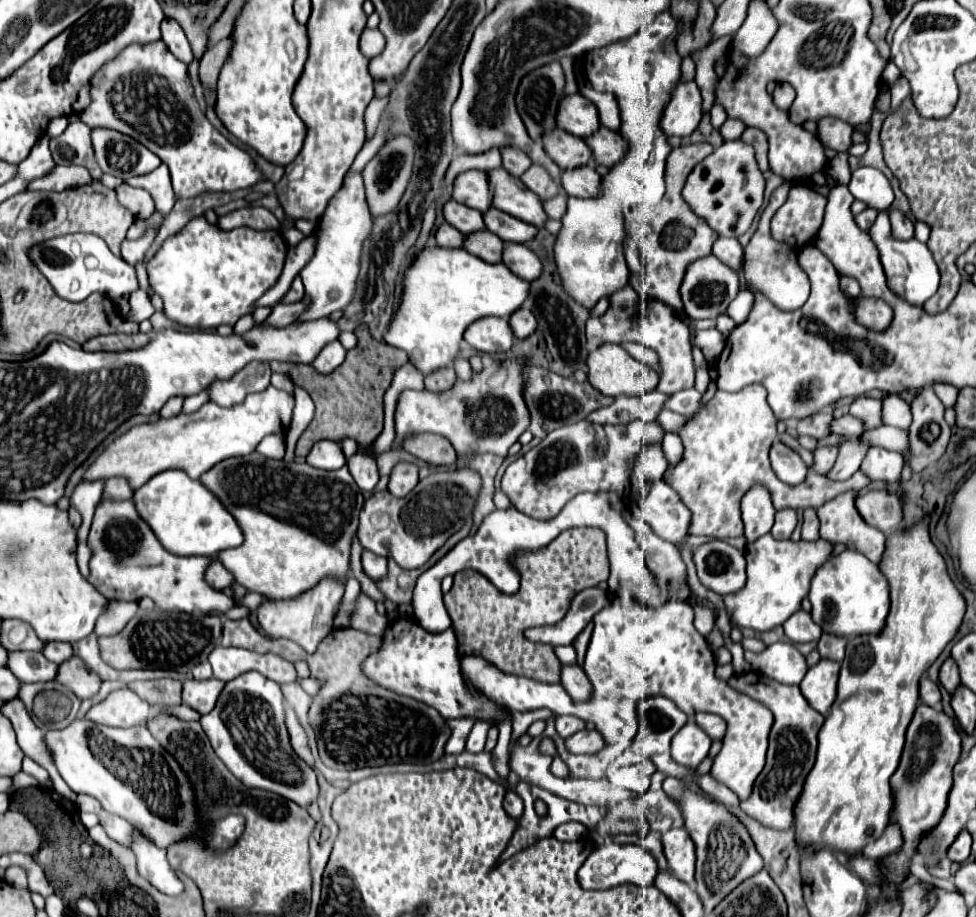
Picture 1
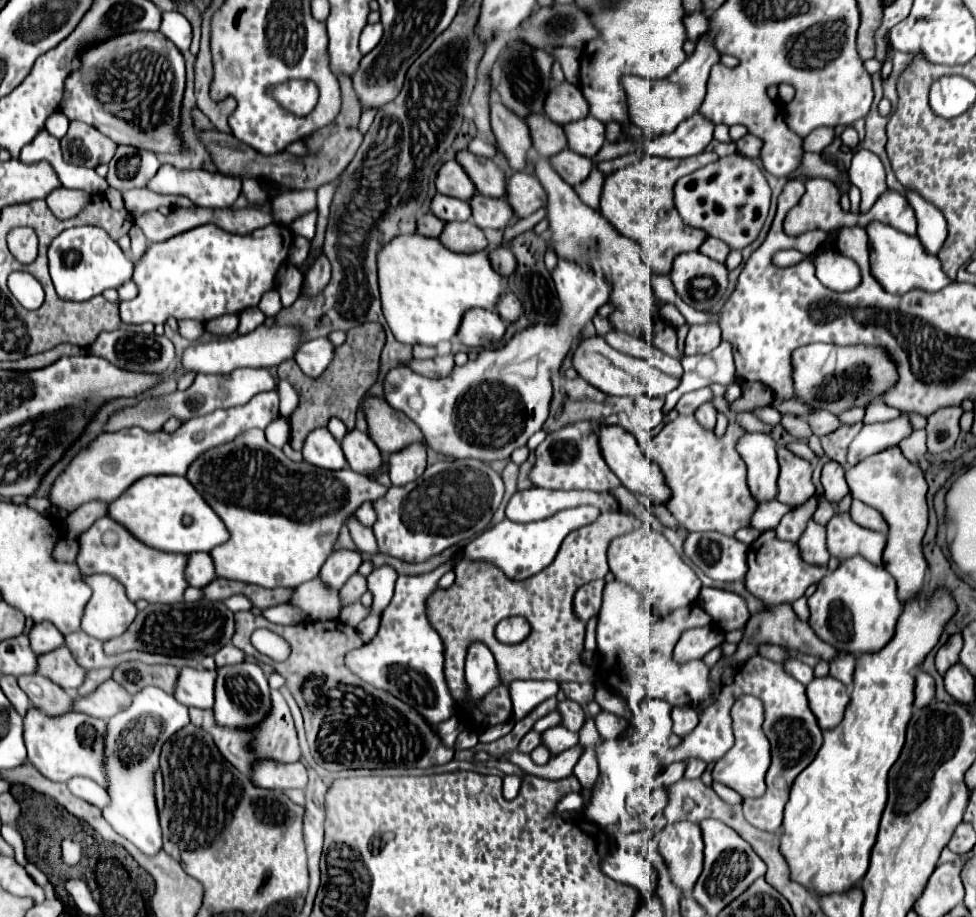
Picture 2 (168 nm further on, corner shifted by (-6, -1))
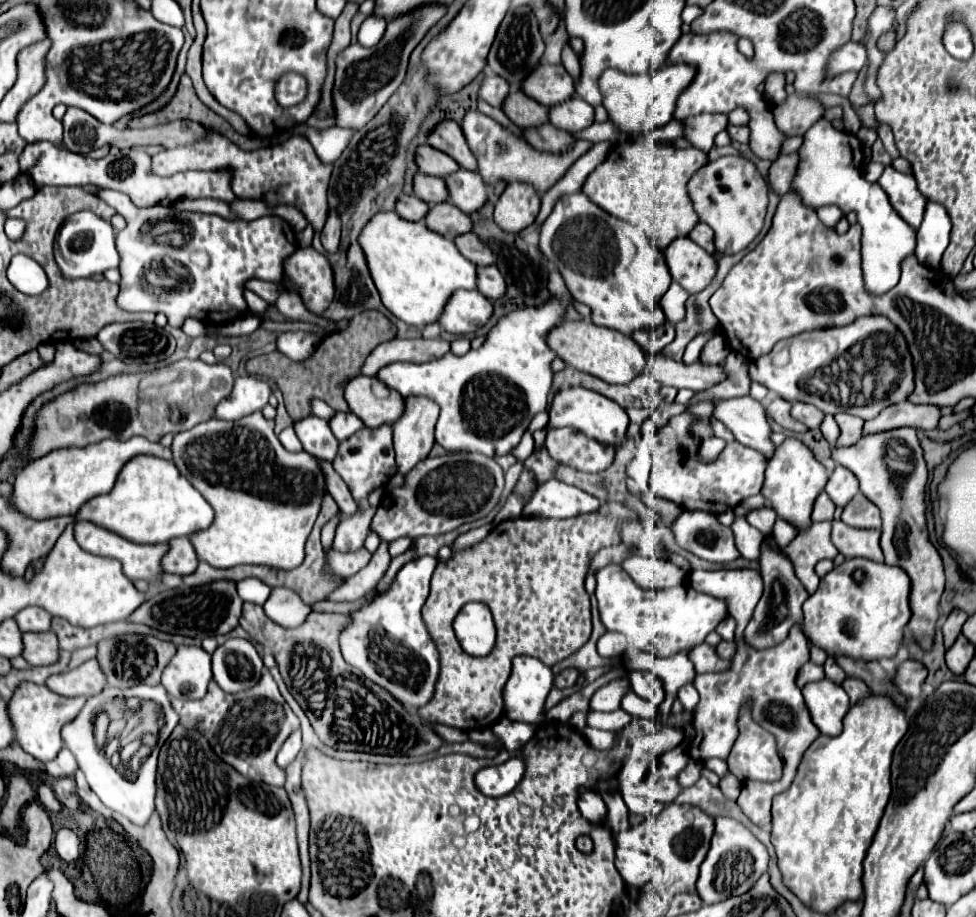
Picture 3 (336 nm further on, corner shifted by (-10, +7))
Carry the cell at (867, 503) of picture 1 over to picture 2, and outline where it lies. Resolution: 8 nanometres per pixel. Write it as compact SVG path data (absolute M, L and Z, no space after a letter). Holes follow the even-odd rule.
M853 499L851 509L849 509L849 515L851 515L851 519L853 519L857 525L861 525L861 527L865 527L865 529L879 531L879 533L885 533L885 531L887 531L887 523L883 521L881 513L879 513L877 509L873 509L873 507L869 507L869 505L857 501L857 499Z

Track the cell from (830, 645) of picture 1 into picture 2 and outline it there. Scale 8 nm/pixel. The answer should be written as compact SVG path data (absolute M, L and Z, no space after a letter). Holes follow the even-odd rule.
M841 653L837 659L831 661L829 675L849 687L853 683L853 669L855 669L855 657Z

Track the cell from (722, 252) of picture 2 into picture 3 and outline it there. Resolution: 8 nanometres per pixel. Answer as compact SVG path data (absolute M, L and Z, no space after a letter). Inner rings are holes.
M697 223L697 227L689 233L689 237L701 245L703 249L707 249L709 253L715 253L715 233L711 227L707 227L707 223Z

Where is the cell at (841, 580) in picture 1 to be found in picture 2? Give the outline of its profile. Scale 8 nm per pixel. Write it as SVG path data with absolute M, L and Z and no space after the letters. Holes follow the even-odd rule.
M851 557L841 561L841 565L823 577L817 583L817 591L809 597L809 625L817 633L817 637L829 645L833 645L841 653L863 655L863 653L877 653L881 651L895 635L895 623L903 611L903 605L897 599L897 585L893 575L885 571L883 565L871 565L863 557Z

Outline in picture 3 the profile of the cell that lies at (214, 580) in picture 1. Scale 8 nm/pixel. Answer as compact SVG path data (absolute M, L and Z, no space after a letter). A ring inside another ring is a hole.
M171 539L169 541L169 555L163 559L163 567L167 573L177 575L191 575L199 565L195 547L189 539Z

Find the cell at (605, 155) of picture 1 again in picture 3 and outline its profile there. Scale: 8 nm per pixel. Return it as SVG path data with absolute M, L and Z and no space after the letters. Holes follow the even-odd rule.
M573 99L573 103L553 107L549 121L557 129L563 129L563 131L575 135L575 133L587 129L589 125L593 125L595 113L593 113L593 107L589 103L585 103L583 99Z

